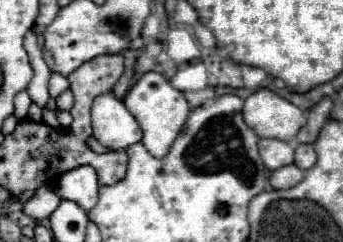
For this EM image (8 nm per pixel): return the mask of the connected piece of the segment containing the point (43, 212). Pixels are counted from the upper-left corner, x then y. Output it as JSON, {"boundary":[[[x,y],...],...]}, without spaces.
{"boundary":[[[41,188],[41,192],[37,192],[37,196],[33,196],[33,200],[27,200],[23,204],[23,212],[31,218],[35,218],[37,222],[43,222],[45,218],[51,216],[51,212],[57,208],[57,204],[61,202],[57,188]]]}

